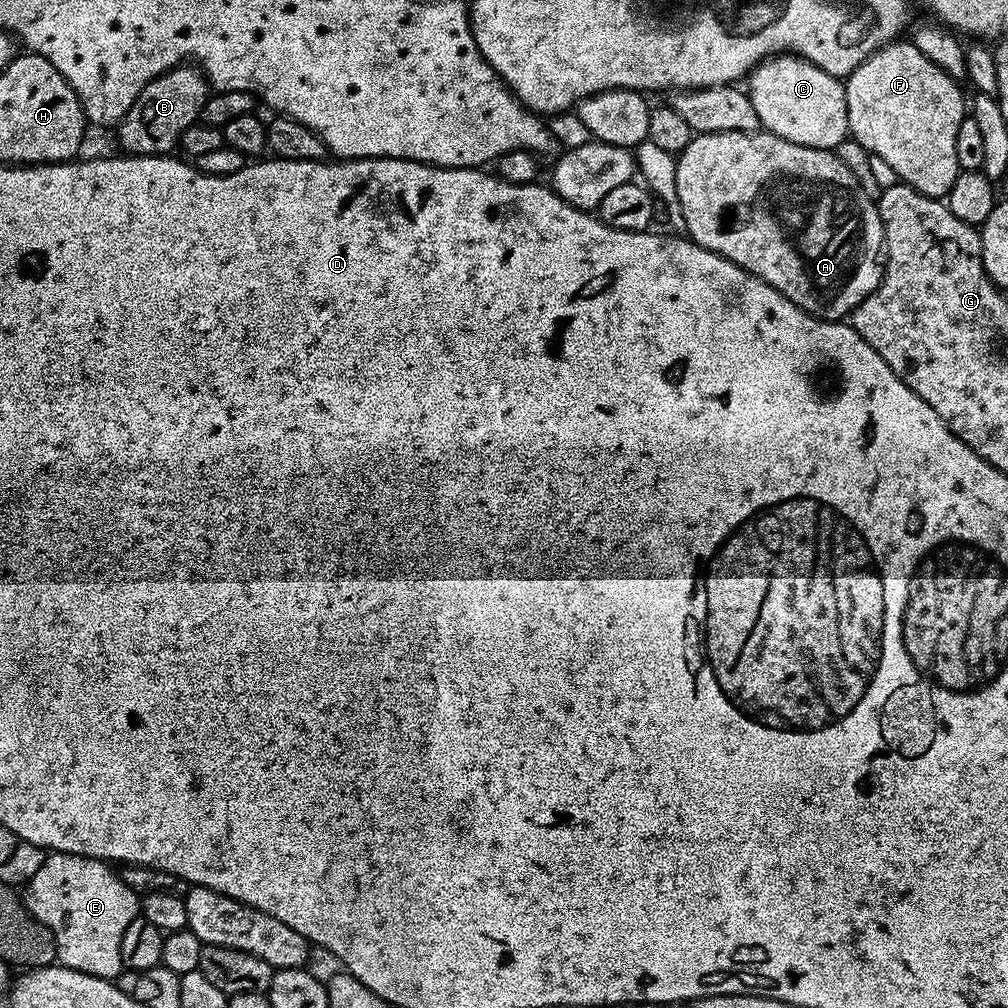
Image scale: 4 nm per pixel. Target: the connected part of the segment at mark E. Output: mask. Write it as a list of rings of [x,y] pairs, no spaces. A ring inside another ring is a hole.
[[[53,852],[45,855],[42,870],[26,885],[28,908],[56,935],[59,963],[103,980],[112,980],[124,968],[122,934],[141,911],[141,897],[108,868],[103,860]]]

